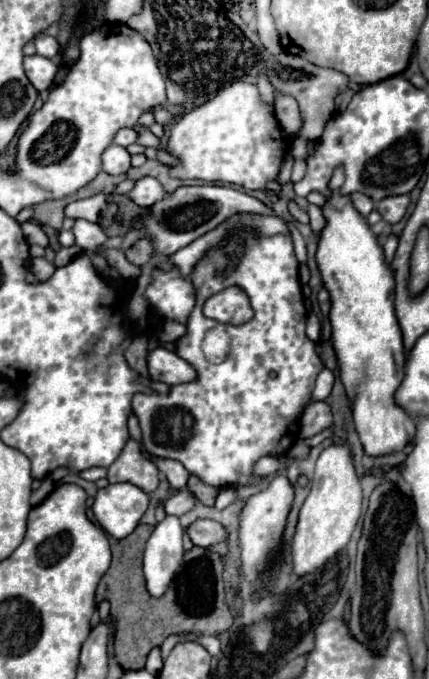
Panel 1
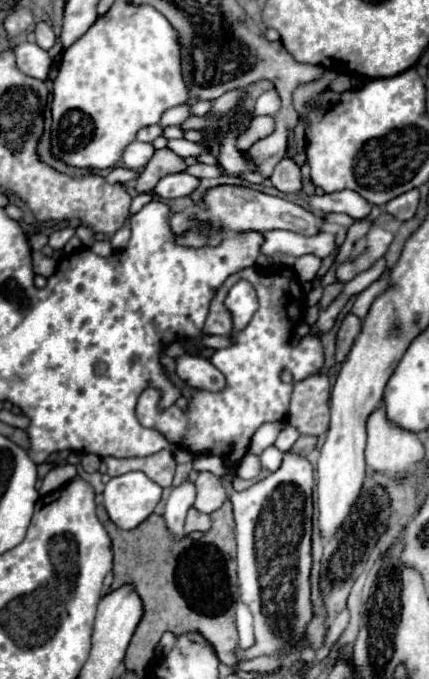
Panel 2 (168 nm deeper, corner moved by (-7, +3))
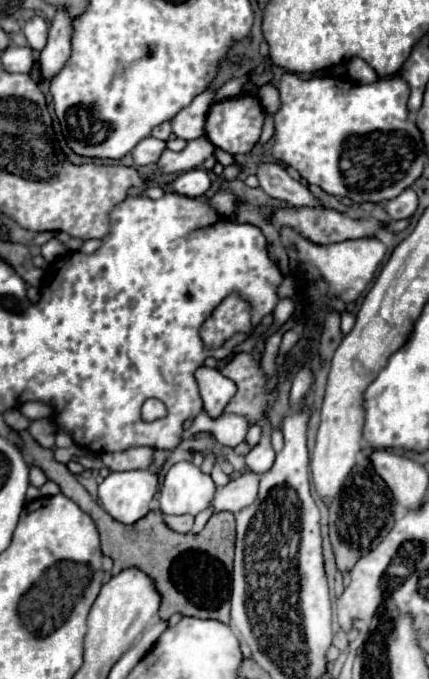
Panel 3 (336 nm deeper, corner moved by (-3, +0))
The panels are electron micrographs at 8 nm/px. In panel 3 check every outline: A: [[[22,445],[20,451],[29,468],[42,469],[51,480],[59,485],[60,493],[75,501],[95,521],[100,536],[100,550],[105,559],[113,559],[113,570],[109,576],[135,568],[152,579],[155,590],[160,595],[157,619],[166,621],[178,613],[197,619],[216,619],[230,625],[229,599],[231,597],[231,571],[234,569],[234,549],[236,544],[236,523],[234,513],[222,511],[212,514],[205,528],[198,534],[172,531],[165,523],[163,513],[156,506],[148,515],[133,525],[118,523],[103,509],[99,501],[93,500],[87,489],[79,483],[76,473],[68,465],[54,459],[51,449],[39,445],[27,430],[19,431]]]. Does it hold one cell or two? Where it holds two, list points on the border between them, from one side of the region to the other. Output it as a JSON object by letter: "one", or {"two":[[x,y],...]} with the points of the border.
{"A":"one"}

